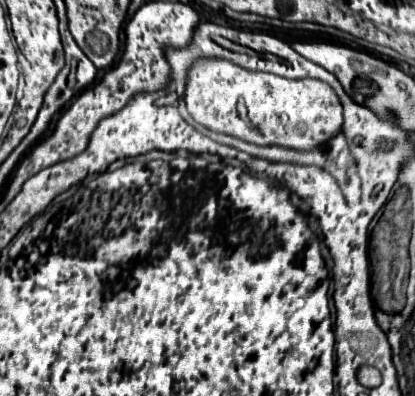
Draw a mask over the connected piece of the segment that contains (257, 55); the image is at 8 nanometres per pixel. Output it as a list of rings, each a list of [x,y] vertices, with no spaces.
[[[206,22],[198,28],[196,42],[190,46],[190,50],[184,50],[184,52],[180,50],[180,54],[178,50],[176,52],[170,50],[168,62],[172,68],[171,81],[186,81],[187,71],[199,58],[224,58],[224,60],[236,62],[238,66],[244,66],[244,70],[262,70],[266,74],[276,74],[282,78],[316,78],[330,86],[340,86],[338,80],[330,72],[326,72],[322,66],[296,54],[292,48],[288,48],[286,42],[264,32],[246,32],[246,30],[238,30],[230,26],[220,26],[214,22]]]

